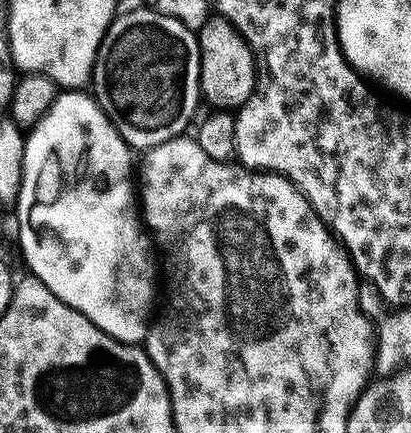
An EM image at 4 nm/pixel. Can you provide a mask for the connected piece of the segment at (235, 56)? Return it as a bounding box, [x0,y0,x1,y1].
[196,16,255,112]

